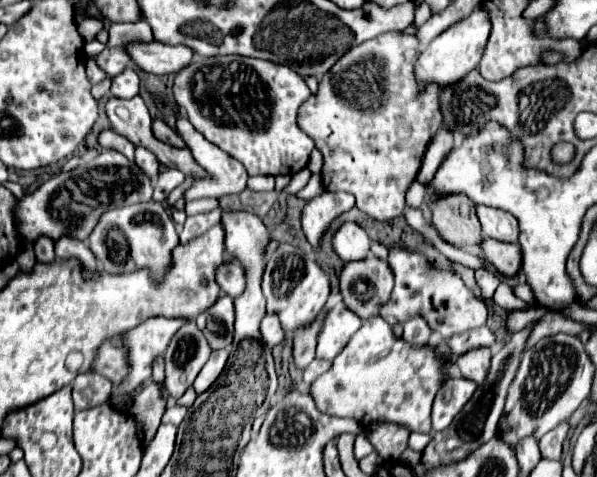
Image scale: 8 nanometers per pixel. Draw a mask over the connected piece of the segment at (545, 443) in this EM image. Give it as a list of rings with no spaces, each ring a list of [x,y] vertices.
[[[562,422],[560,426],[556,426],[554,430],[550,430],[548,434],[544,434],[544,436],[540,438],[540,452],[542,452],[542,458],[560,460],[562,442],[564,442],[568,430],[570,430],[570,422]]]

